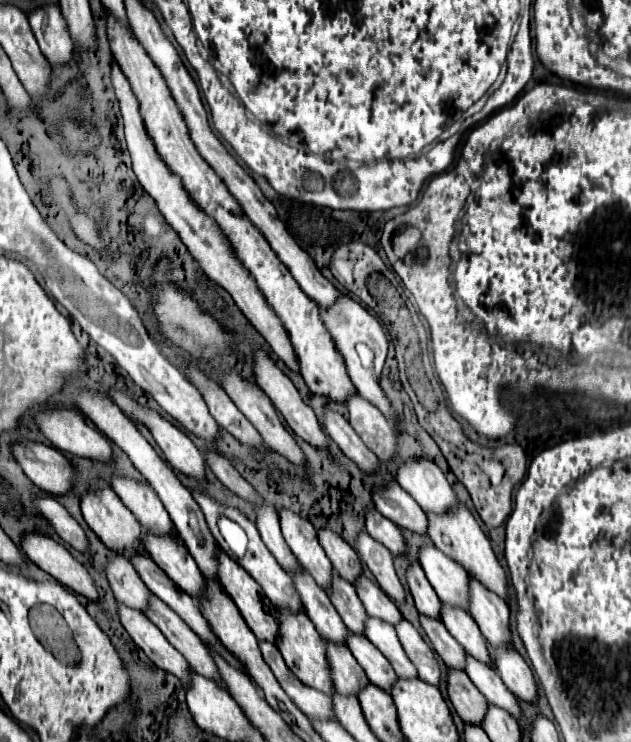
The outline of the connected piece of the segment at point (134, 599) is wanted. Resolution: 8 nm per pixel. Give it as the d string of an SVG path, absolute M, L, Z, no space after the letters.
M116 554L114 560L110 560L110 564L106 568L106 578L108 578L110 588L118 602L138 608L140 612L144 612L144 608L148 608L148 596L152 596L152 592L148 590L146 584L142 584L140 576L136 576L136 572L128 560L124 560L122 556Z

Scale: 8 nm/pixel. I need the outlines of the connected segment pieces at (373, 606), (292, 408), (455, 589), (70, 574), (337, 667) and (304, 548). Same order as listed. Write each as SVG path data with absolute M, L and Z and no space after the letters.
M366 576L358 578L356 592L358 592L358 596L360 596L360 600L370 616L376 616L392 626L396 626L402 620L402 614L396 608L396 604L382 592L382 588L378 584L368 580Z
M254 350L254 360L256 360L256 382L258 382L258 386L266 392L266 396L272 400L272 404L280 410L280 414L284 416L284 420L288 422L292 432L296 436L300 436L304 442L312 444L314 448L328 448L328 436L326 436L324 428L320 426L314 410L300 398L300 394L294 388L294 384L290 382L290 378L282 370L276 368L276 364L268 358L266 352Z
M434 546L420 548L420 564L438 598L452 608L468 612L468 574L464 568Z
M24 534L22 540L24 554L52 578L56 578L62 586L70 588L72 592L82 594L88 600L98 600L100 594L88 570L58 542L46 538L42 534Z
M326 640L326 648L328 648L328 658L332 666L330 670L336 684L336 692L344 696L358 696L364 684L368 684L364 670L360 668L360 664L356 662L356 658L350 654L348 648L336 646L328 640Z
M280 510L278 514L280 514L282 534L290 550L302 562L304 570L312 572L316 584L320 584L320 588L324 588L324 592L328 594L332 586L332 564L318 542L316 528L302 516L294 514L292 510Z

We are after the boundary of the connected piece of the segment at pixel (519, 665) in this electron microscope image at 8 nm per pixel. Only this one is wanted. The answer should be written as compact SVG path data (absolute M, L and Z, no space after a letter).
M498 650L496 652L496 668L498 668L502 682L508 686L508 690L516 698L520 698L528 704L538 704L538 688L536 688L534 674L518 652Z

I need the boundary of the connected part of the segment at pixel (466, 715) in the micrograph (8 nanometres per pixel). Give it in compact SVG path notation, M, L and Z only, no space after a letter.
M450 670L448 674L448 696L452 706L456 708L458 716L466 724L480 726L480 720L484 720L484 708L488 708L488 702L484 704L484 696L478 692L478 688L468 680L468 676L460 670Z

